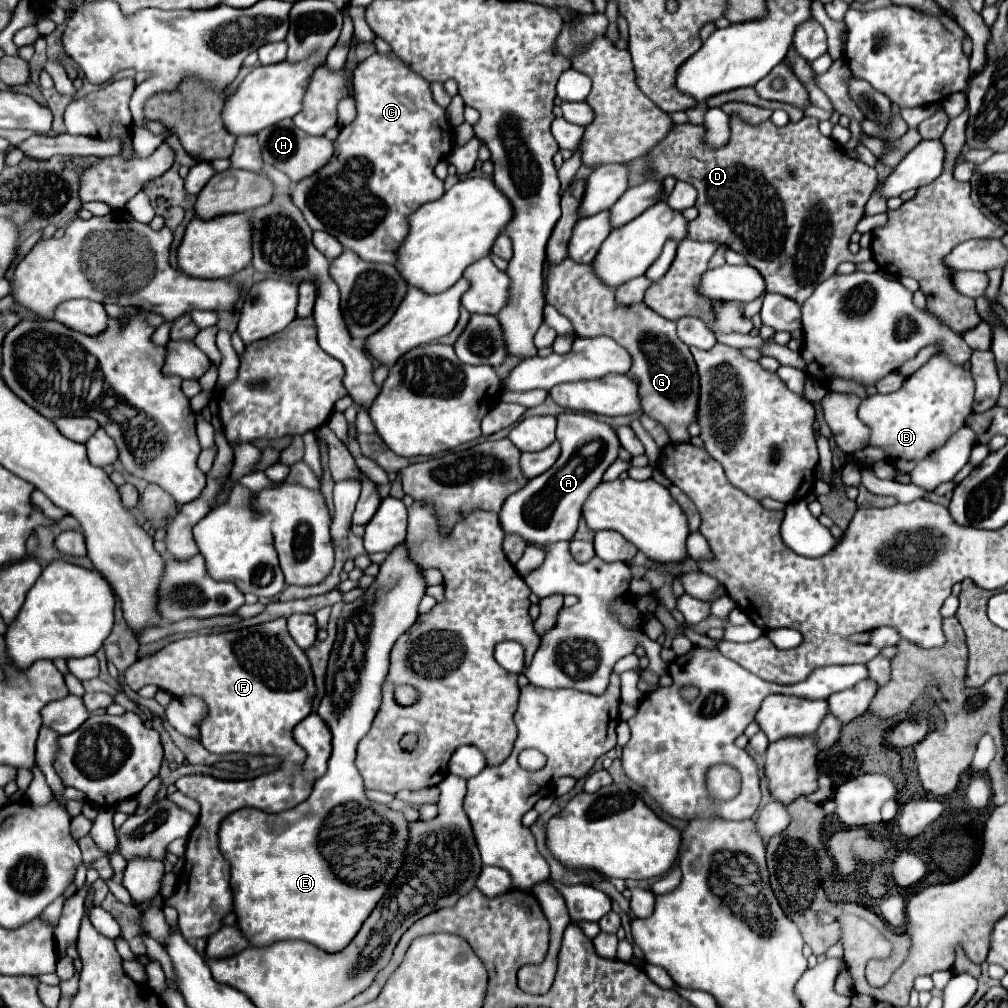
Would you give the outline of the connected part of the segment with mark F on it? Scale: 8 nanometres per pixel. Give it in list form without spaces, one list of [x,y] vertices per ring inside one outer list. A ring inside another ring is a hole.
[[[285,618],[263,622],[259,626],[175,640],[157,654],[141,658],[133,666],[129,666],[125,672],[125,680],[127,686],[131,686],[133,690],[153,684],[157,688],[169,690],[175,698],[189,694],[203,698],[209,706],[209,716],[201,722],[201,744],[213,754],[275,754],[281,756],[285,762],[305,762],[305,750],[297,746],[291,732],[295,724],[299,724],[303,718],[311,714],[315,682],[305,652],[295,644],[291,634],[287,632]]]

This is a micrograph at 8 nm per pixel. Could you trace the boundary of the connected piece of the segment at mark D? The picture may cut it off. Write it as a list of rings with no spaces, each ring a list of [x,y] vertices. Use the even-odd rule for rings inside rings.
[[[737,114],[729,116],[731,138],[721,148],[709,148],[705,144],[705,128],[693,124],[673,126],[669,136],[657,144],[647,156],[629,162],[631,178],[629,186],[641,184],[645,178],[663,180],[665,176],[675,176],[677,180],[689,182],[697,188],[697,210],[699,216],[689,224],[689,238],[699,242],[727,244],[731,250],[745,256],[745,260],[765,276],[767,292],[777,292],[797,300],[799,304],[829,276],[835,274],[841,262],[865,262],[871,260],[867,254],[851,254],[849,238],[855,232],[857,222],[865,214],[865,204],[877,184],[875,168],[855,162],[845,156],[843,148],[833,138],[819,132],[819,122],[815,118],[803,118],[801,122],[789,122],[785,126],[775,126],[765,120],[757,126],[743,122]],[[647,166],[653,166],[651,176],[643,176]]]

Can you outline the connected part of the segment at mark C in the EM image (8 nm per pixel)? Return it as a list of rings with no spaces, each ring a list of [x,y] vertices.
[[[375,52],[373,56],[365,58],[363,62],[359,62],[353,70],[353,76],[351,76],[351,92],[353,92],[353,98],[355,98],[355,104],[357,104],[357,120],[353,120],[351,124],[347,124],[341,132],[339,132],[339,138],[335,142],[335,154],[333,154],[333,160],[329,160],[329,164],[325,168],[321,168],[321,172],[301,180],[295,184],[295,190],[291,194],[291,200],[293,204],[303,212],[307,224],[311,226],[311,230],[323,230],[323,232],[329,232],[331,236],[335,236],[345,248],[357,252],[363,260],[369,260],[369,262],[383,262],[383,264],[397,264],[397,250],[401,246],[401,242],[405,240],[407,232],[409,232],[409,216],[425,202],[433,202],[433,200],[439,200],[443,196],[443,182],[435,176],[433,168],[451,154],[453,150],[453,128],[449,124],[449,120],[445,120],[445,110],[433,100],[431,96],[431,90],[429,90],[429,82],[425,78],[421,78],[417,72],[413,72],[399,56],[395,56],[393,52],[387,52],[387,54],[379,54]]]

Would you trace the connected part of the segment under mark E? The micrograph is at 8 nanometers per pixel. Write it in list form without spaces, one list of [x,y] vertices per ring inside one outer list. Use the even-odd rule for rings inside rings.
[[[403,542],[389,552],[387,560],[381,564],[379,574],[365,590],[365,594],[341,608],[337,620],[337,638],[329,656],[325,676],[325,696],[317,708],[317,714],[331,730],[333,752],[329,758],[329,770],[315,782],[311,796],[297,808],[281,814],[265,814],[255,808],[243,808],[227,816],[221,824],[219,848],[231,864],[231,888],[237,926],[251,946],[269,946],[279,940],[305,940],[325,952],[341,952],[355,938],[355,934],[361,930],[361,924],[369,918],[373,908],[387,892],[387,884],[379,884],[377,888],[353,888],[343,880],[337,880],[329,864],[325,864],[325,858],[317,848],[317,840],[325,816],[329,816],[329,812],[337,804],[341,806],[347,802],[357,802],[365,804],[365,808],[373,808],[373,802],[369,802],[365,796],[363,778],[355,768],[355,752],[359,740],[369,732],[371,722],[381,706],[381,686],[389,672],[389,652],[397,638],[407,632],[417,620],[417,608],[421,598],[425,596],[425,586],[427,584],[421,574],[421,566],[411,560],[409,546],[407,542]]]

